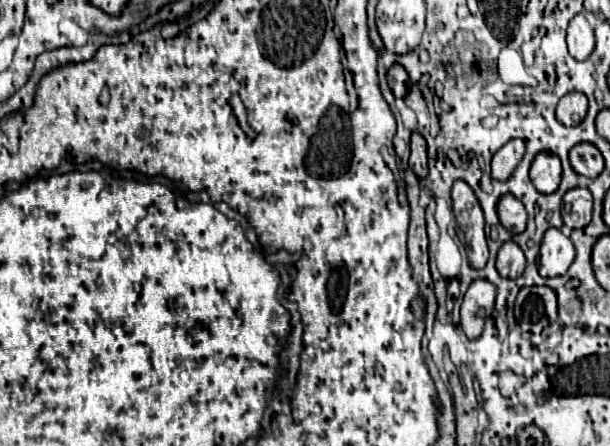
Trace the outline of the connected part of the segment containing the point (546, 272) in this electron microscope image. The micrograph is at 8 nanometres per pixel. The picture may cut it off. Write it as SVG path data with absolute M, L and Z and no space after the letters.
M548 228L540 244L538 272L542 276L560 276L570 268L570 264L574 262L574 256L576 256L576 250L572 240L562 230Z

